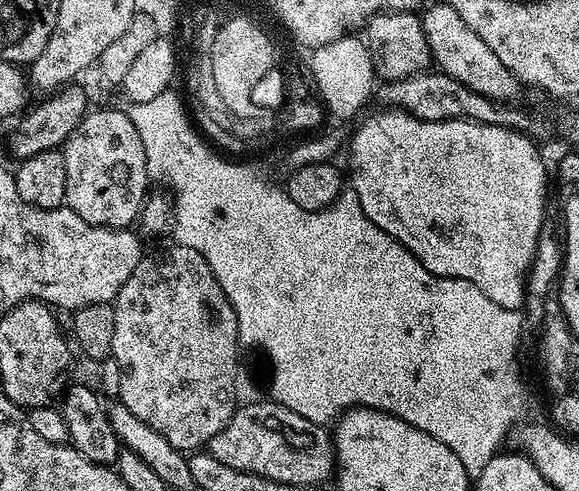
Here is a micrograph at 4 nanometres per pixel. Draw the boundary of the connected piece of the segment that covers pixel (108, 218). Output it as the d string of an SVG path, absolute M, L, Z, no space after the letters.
M90 109L75 128L75 132L71 132L71 136L65 141L63 153L67 164L65 205L70 210L74 210L79 216L83 216L83 220L87 220L87 224L95 224L96 226L129 228L138 221L142 207L147 201L145 189L150 188L151 181L147 174L143 140L139 138L135 124L132 123L124 109Z

